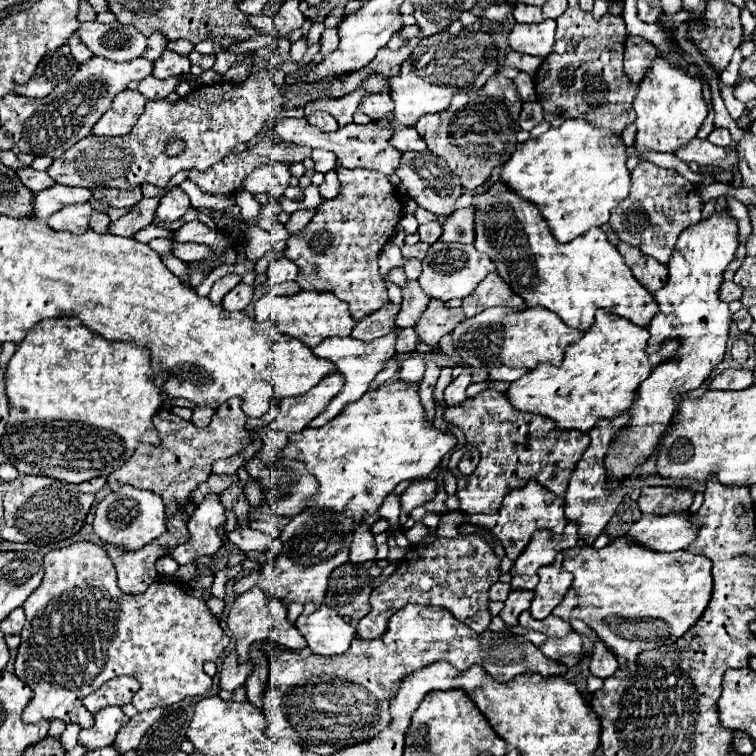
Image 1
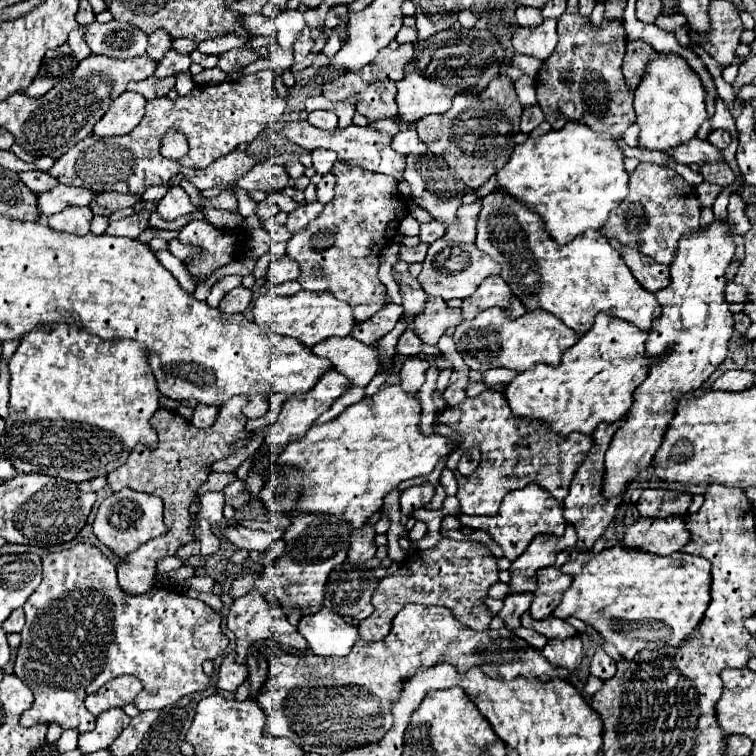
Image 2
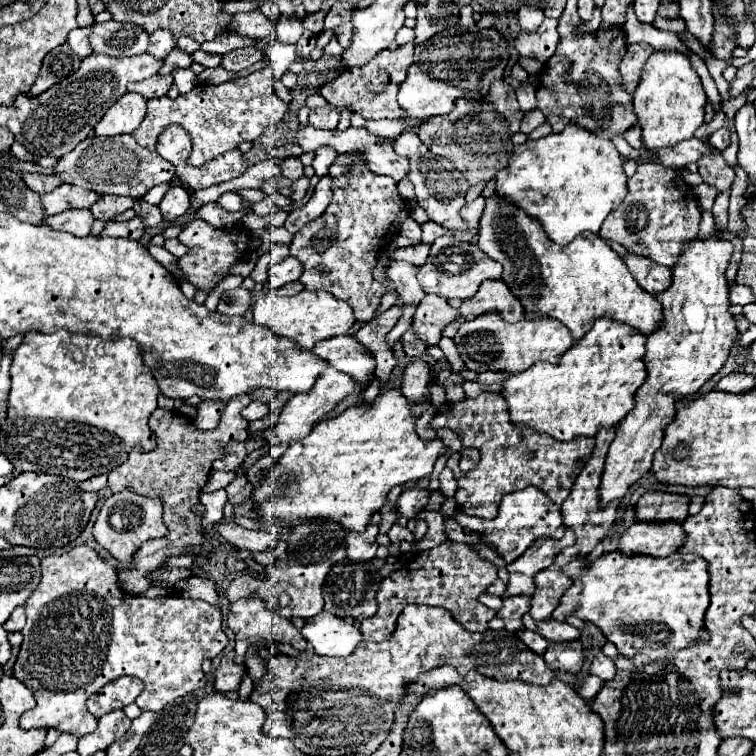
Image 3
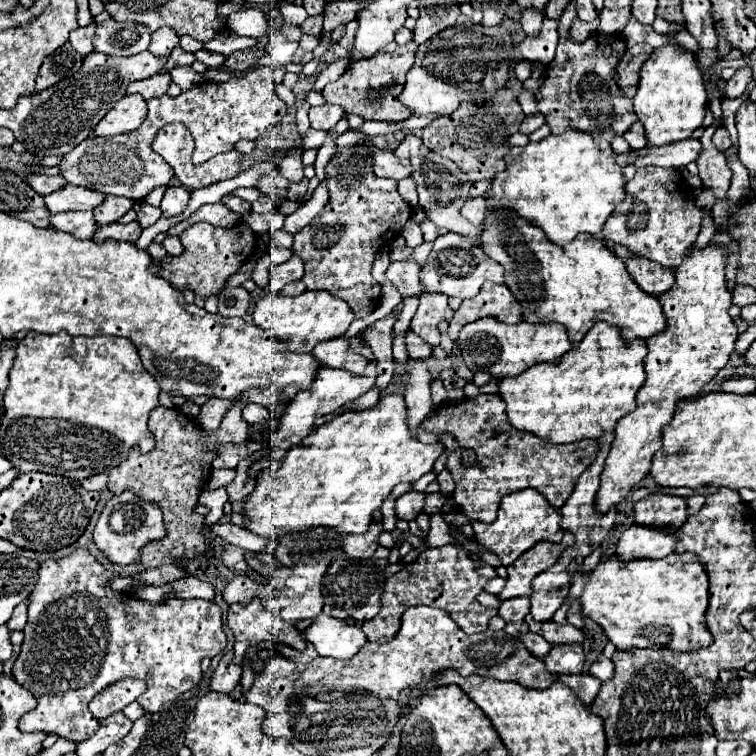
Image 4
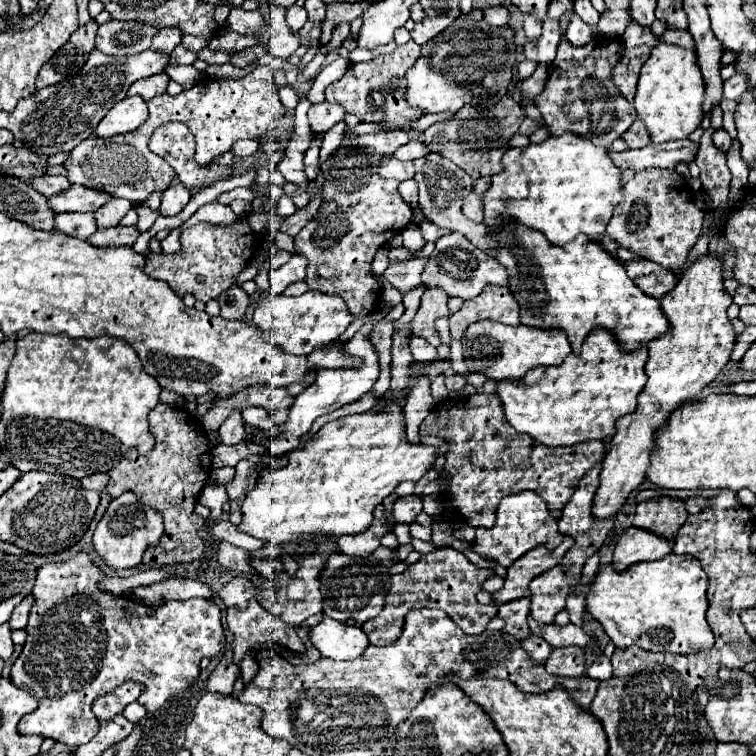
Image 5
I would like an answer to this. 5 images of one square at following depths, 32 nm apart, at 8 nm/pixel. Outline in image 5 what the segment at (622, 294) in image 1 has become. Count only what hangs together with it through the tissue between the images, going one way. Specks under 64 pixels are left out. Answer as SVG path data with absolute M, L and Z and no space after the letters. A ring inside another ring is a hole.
M504 224L504 228L496 228L496 234L500 246L496 260L508 270L510 292L520 304L520 324L546 330L558 328L566 332L574 354L580 352L580 346L592 332L592 328L608 328L626 354L638 350L640 346L646 346L650 340L660 338L670 330L660 302L640 292L640 288L636 288L636 284L628 278L626 268L618 260L612 260L612 256L604 254L600 244L592 242L585 234L579 234L571 240L568 250L548 244L542 232L532 232L530 228L518 224Z

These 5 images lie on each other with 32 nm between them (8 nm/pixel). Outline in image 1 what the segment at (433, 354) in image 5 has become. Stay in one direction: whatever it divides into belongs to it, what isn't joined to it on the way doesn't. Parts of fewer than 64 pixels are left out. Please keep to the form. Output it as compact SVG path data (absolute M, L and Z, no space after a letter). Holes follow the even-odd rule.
M404 328L398 334L398 342L396 342L396 352L398 354L408 354L408 352L416 352L418 348L418 336L412 328Z

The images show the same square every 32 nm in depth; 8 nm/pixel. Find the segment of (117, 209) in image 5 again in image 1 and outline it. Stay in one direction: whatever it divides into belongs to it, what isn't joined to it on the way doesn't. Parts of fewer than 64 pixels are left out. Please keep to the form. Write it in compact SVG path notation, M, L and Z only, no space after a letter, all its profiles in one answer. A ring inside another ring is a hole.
M98 188L98 190L94 190L90 206L98 212L104 212L108 208L130 208L140 198L142 198L140 188L136 188L132 192L118 192L118 190L110 190L110 188Z

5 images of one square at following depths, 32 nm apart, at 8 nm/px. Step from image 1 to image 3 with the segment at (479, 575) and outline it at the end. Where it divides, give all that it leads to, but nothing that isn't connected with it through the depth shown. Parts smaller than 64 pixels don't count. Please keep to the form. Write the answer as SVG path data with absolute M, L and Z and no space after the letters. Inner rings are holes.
M448 540L438 548L418 552L414 560L410 560L402 570L394 572L390 578L382 582L378 596L378 614L364 620L360 624L360 630L366 640L384 642L384 634L394 632L396 620L406 604L428 604L446 608L452 614L452 618L460 622L468 632L484 632L488 628L488 622L496 616L496 612L480 604L478 596L484 594L486 586L496 578L498 574L494 564L482 560L478 552L472 550L468 544Z

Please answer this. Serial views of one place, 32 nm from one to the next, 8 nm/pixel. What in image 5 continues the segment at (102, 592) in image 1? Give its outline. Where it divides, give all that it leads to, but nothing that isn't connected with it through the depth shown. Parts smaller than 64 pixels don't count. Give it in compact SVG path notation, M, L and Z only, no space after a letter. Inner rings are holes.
M78 554L62 564L44 564L38 570L32 590L36 602L26 626L28 638L10 672L14 686L28 690L38 700L38 710L20 720L20 734L36 734L78 748L98 734L100 722L92 714L92 702L96 698L110 694L128 680L134 680L146 686L146 692L138 702L146 706L148 712L154 712L166 700L198 680L202 658L212 658L224 648L226 638L220 622L220 608L212 600L190 598L188 602L172 600L160 606L146 606L132 598L98 590L96 582L100 578L100 568L86 554Z

